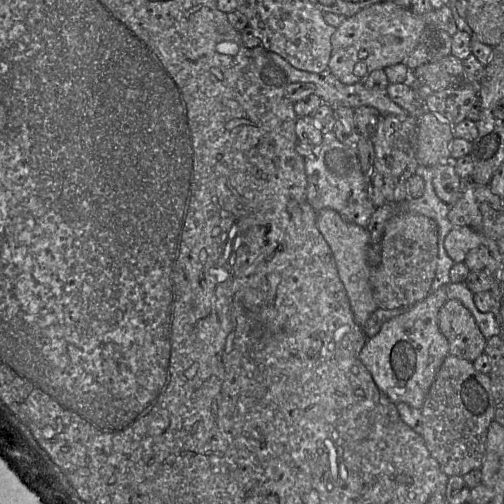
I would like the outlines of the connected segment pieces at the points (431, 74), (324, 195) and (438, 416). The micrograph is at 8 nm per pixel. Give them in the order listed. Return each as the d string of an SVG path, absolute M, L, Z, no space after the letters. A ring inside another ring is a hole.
M452 54L435 62L427 61L411 70L411 74L433 92L458 87L466 79L462 60Z
M331 128L322 130L320 146L315 147L315 151L305 160L308 203L316 212L330 208L346 221L366 228L376 207L368 196L366 175L361 170L357 150L340 142Z
M449 354L438 370L421 410L426 447L445 474L464 476L481 468L488 428L495 419L489 375L477 371L473 362Z

